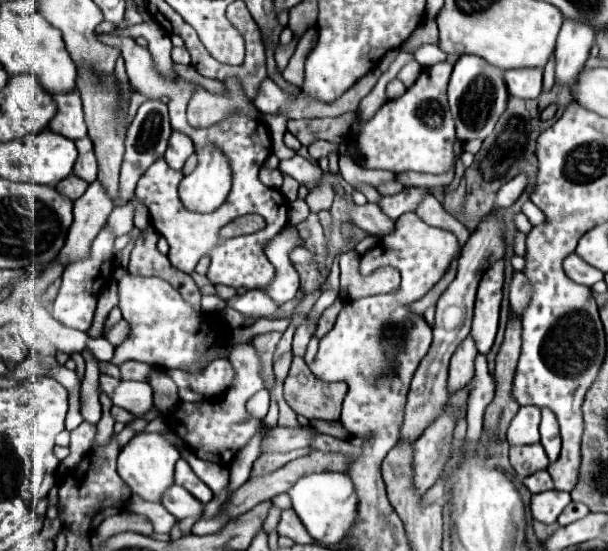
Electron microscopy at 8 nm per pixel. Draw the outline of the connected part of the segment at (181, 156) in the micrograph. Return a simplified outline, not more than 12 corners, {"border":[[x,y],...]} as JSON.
{"border":[[173,131],[165,161],[181,171],[193,155],[191,139]]}

